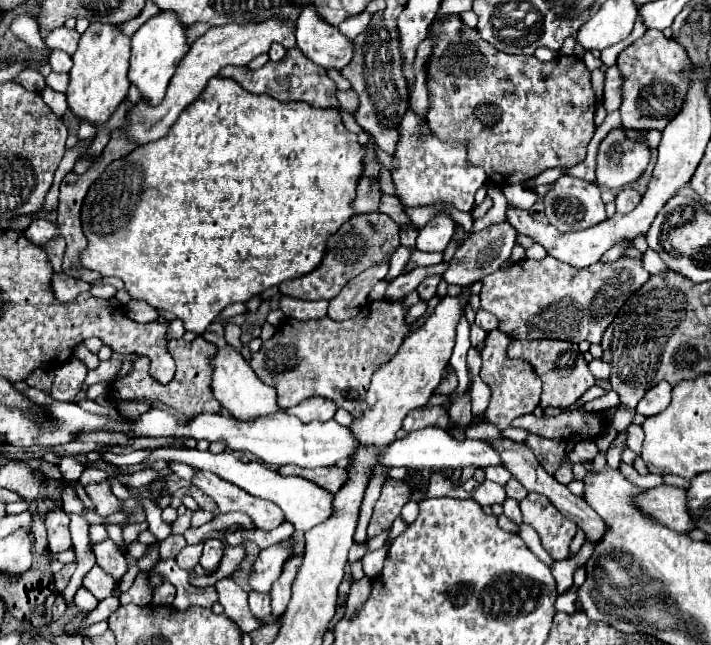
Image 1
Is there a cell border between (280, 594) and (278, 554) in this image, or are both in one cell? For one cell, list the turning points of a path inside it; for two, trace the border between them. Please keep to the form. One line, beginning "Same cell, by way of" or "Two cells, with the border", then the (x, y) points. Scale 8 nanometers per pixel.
Two cells, with the border (271, 593), (274, 582), (278, 581), (282, 570), (285, 569), (286, 562), (289, 562), (290, 558), (302, 557)

